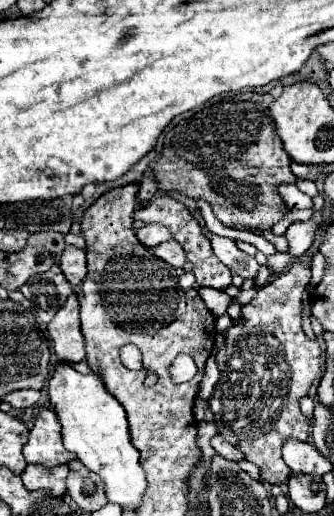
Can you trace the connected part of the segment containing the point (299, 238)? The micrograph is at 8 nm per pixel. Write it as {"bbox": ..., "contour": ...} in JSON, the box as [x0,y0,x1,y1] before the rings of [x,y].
{"bbox":[286,219,318,257],"contour":[[[312,219],[310,221],[298,221],[298,223],[292,223],[286,231],[286,241],[288,241],[288,253],[292,257],[300,257],[304,255],[312,241],[314,241],[314,233],[318,229],[318,223],[314,223]]]}

